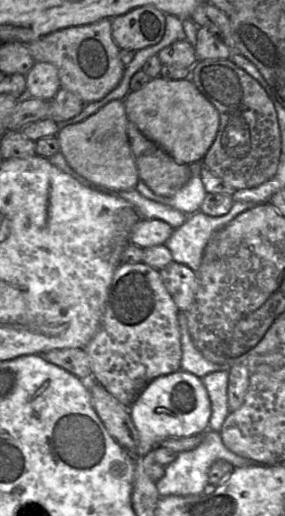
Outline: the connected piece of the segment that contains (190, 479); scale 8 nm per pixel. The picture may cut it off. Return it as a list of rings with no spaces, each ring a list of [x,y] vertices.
[[[206,430],[201,434],[201,442],[195,449],[178,453],[177,458],[165,467],[163,477],[156,483],[159,496],[184,497],[202,494],[205,486],[209,484],[208,471],[211,465],[218,460],[227,461],[234,468],[243,468],[250,465],[262,465],[234,454],[225,447],[218,432]]]

